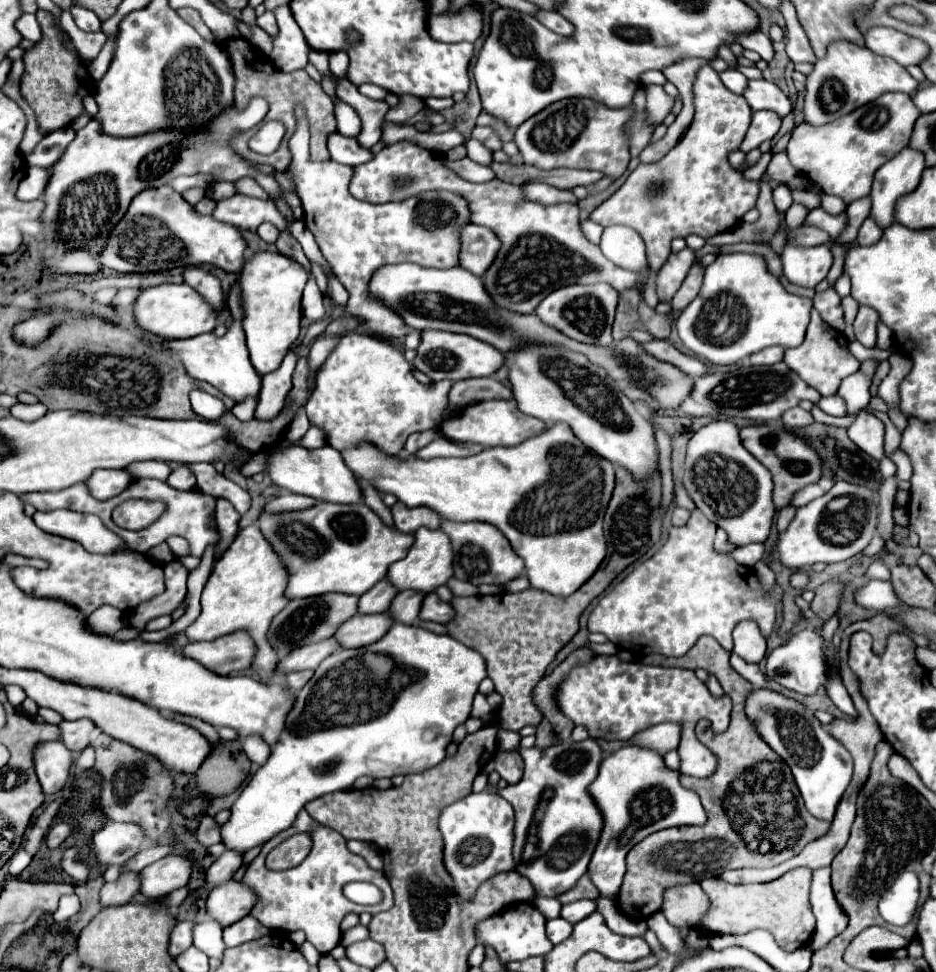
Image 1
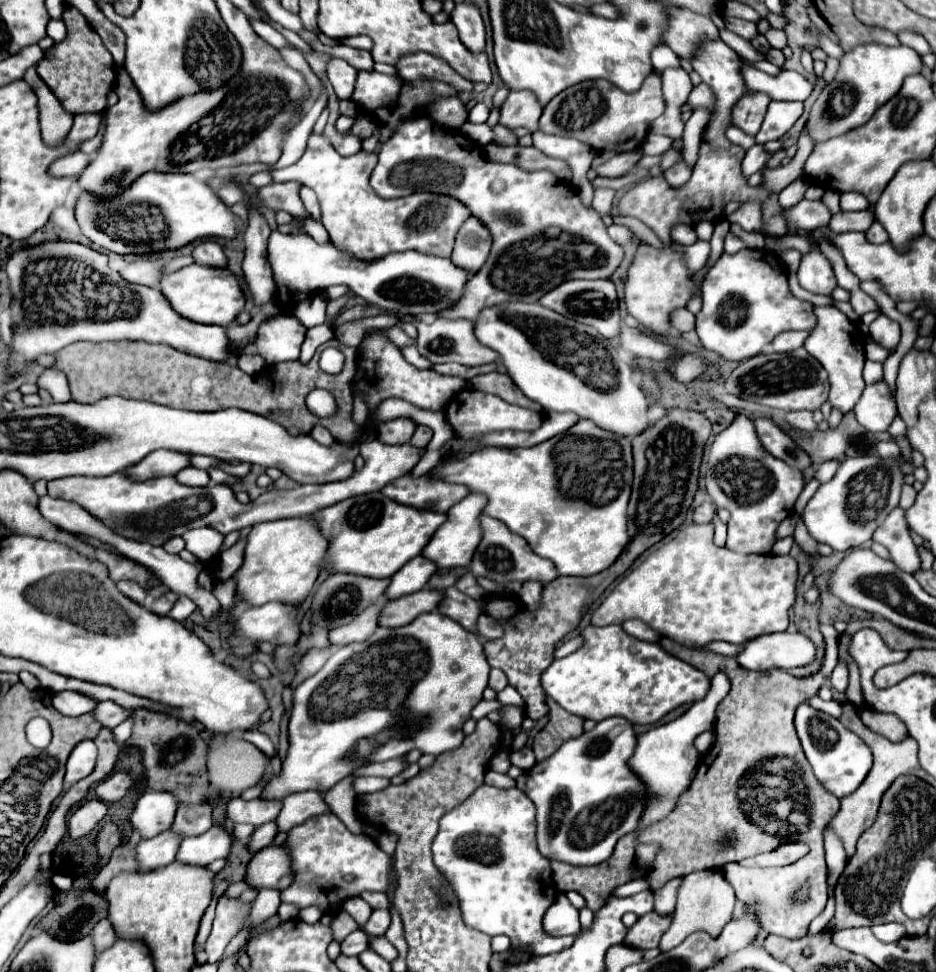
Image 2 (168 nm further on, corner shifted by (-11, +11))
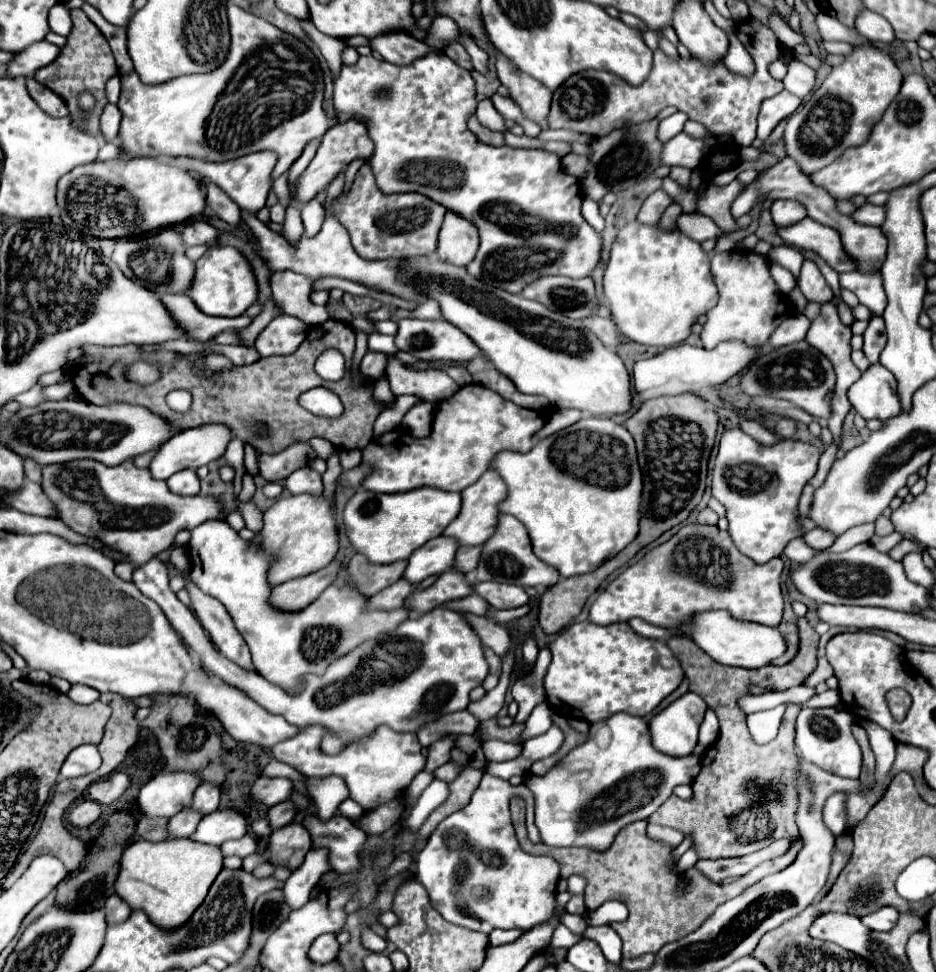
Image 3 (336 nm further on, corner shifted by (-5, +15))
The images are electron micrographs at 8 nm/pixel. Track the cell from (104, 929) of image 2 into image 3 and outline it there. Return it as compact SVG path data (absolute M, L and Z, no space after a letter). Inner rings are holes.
M117 894L109 896L109 900L105 902L105 914L107 914L107 922L113 924L113 922L121 922L121 920L127 920L129 914L131 914L131 906L121 900Z

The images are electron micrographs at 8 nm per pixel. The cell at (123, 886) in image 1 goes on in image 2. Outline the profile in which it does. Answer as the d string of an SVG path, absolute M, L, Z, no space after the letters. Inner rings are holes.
M163 832L155 836L155 840L141 840L137 844L137 872L151 872L163 868L175 860L175 848L179 848L181 836L173 832Z

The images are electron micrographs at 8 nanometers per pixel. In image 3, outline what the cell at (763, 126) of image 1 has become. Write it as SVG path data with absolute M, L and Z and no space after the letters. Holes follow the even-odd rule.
M787 90L779 92L773 98L767 98L761 104L761 112L757 118L757 138L765 140L773 132L773 128L779 124L779 120L791 116L799 108L799 104L801 104L801 98L793 96Z

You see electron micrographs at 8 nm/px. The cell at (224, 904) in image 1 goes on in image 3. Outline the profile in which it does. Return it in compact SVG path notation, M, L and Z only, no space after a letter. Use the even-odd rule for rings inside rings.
M301 822L277 828L269 838L269 860L275 866L299 868L305 854L311 850L311 834Z

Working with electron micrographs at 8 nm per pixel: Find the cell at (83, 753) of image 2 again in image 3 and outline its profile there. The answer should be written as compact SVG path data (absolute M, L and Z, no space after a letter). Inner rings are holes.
M87 744L87 746L75 748L67 756L59 776L61 778L77 778L77 776L85 776L89 772L95 772L99 766L101 766L101 756L99 756L97 746Z

